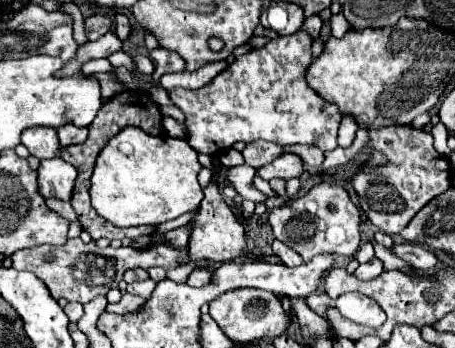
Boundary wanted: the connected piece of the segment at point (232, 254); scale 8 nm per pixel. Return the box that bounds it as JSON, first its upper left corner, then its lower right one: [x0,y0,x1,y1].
[188,182,248,262]

